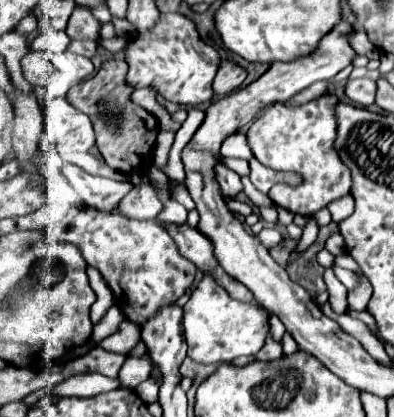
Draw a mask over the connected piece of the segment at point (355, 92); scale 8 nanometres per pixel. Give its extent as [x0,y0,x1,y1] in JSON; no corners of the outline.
[346,78,376,106]

